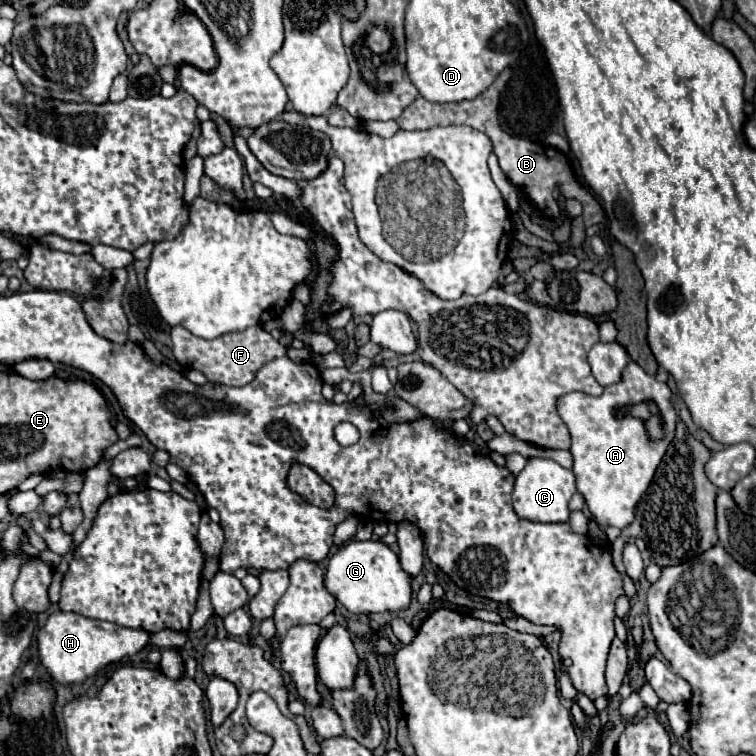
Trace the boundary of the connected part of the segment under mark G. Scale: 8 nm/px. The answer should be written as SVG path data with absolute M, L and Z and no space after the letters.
M345 542L329 558L325 588L353 614L373 614L373 612L399 612L411 606L413 578L401 568L399 556L381 542Z

